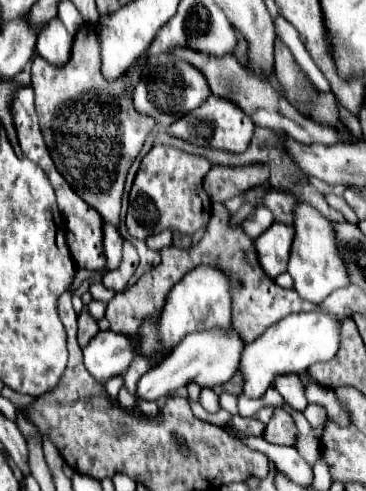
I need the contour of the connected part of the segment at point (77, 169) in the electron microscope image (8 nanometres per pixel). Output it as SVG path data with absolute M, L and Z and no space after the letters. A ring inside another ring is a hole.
M85 26L75 36L71 62L67 62L67 66L61 68L51 66L45 58L35 56L31 68L31 88L35 90L35 112L39 118L39 126L59 174L63 174L63 178L77 192L77 196L81 196L91 208L95 208L101 214L103 220L111 222L119 230L119 208L121 208L125 176L133 160L141 152L147 134L155 128L155 122L151 122L151 118L143 118L133 108L131 98L123 92L125 84L129 84L131 88L137 86L141 64L133 64L117 82L111 84L103 80L103 76L99 74L99 66L101 66L99 38L95 34L95 28Z

